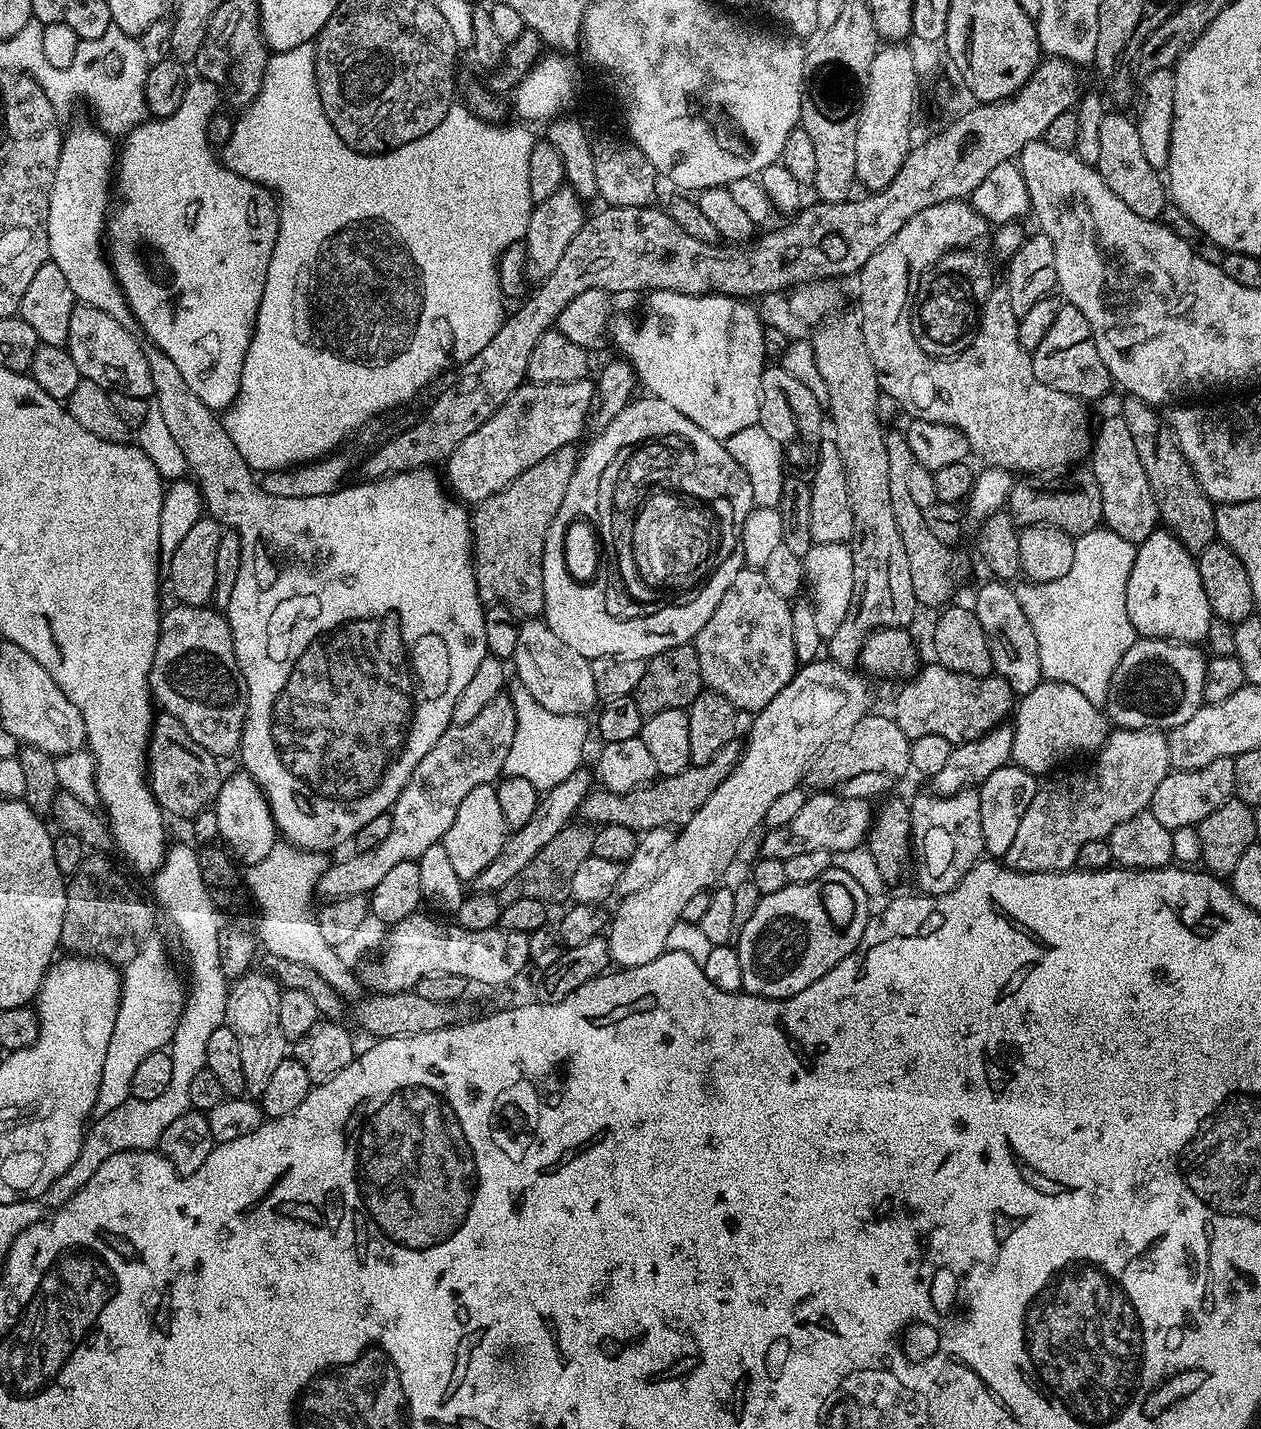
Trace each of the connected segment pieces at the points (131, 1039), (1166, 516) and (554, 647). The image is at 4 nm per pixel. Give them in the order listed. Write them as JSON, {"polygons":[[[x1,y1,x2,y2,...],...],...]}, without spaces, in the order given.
{"polygons":[[[149,939,144,949,128,964,123,965,122,979,120,981,120,1005,118,1018,114,1022,114,1032,110,1034,110,1046,106,1046,106,1060,102,1065,102,1082,98,1082,98,1098,92,1107,92,1116,105,1116,110,1114,122,1102,126,1102,132,1095,134,1082,134,1069,150,1054,167,1049,172,1042,172,1035,176,1023,184,1009,185,985,176,977,176,972,164,961,164,948,156,941]],[[1128,396,1125,401,1122,415,1134,437,1138,462,1142,462,1142,470,1146,470,1150,490,1154,490,1154,502,1160,511,1159,523,1176,535,1186,551,1199,554,1217,539,1216,508,1202,486,1198,486,1196,475,1186,462,1182,450,1176,445,1176,436,1168,427,1165,417,1161,413,1159,416,1156,413,1159,411,1153,405,1136,396]],[[528,618,520,624,515,664,516,676,520,679,517,681,523,688,530,690,534,702,546,706,546,710,554,714,584,716,597,707,592,661,578,654,578,650,566,646,566,642,562,642,562,638,558,638,558,634,554,634,554,630,550,630,543,619]]]}

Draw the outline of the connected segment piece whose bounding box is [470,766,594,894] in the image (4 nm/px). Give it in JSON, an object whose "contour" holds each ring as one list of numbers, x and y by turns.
{"contour":[[582,766,577,772,570,774,570,778,566,778,566,782,558,782,558,786,547,789,541,795,534,815,530,817,530,822,526,822,526,826,521,828,511,829,505,835,502,850,498,850,494,862,490,862,490,866,486,866,486,870,482,870,482,874,478,874,470,882,472,892,500,893,506,886,506,882,510,882,510,878,514,878,514,874,520,873,532,861,534,854,538,854,538,850,542,850,542,846,546,846,546,842,550,842,550,838,554,838,554,834,558,834,566,825,573,823,575,816,572,815,575,812,577,815,583,809,585,798,594,788,593,773,589,769,588,772,587,767]]}

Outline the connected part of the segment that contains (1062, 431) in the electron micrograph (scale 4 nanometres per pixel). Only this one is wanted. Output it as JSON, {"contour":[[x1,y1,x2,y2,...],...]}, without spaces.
{"contour":[[967,199,951,200,950,202,938,202,938,206,926,206,926,210,918,210,918,214,914,214,914,218,910,218,902,226,902,230,898,230,898,234,894,234,894,238,890,238,890,242,886,242,879,248,865,266,858,273,860,280,860,316,858,315,858,323,862,330,862,338,866,342,866,350,870,350,870,362,874,362,874,370,878,374,878,382,880,383,880,391,890,394,894,398,894,402,913,420,925,420,926,422,938,422,945,424,951,428,956,428,962,434,966,434,969,449,973,453,976,452,985,461,983,462,990,468,1001,468,1013,474,1019,472,1052,472,1055,468,1064,468,1067,464,1071,466,1079,465,1081,462,1089,459,1092,451,1092,441,1094,439,1093,429,1088,429,1088,412,1085,401,1078,399,1070,394,1062,394,1062,390,1054,390,1050,386,1046,386,1042,382,1038,382,1038,378,1034,378,1034,370,1032,369,1032,358,1028,351,1018,342,1018,326,1019,319,1014,314,1014,309,1010,307,1010,294,1007,287,993,287,992,292,986,298,984,307,980,310,980,319,974,329,974,335,970,346,965,352,960,352,957,356,949,356,941,358,926,354,918,346,918,342,912,333,912,308,909,307,913,303,916,285,920,283,921,276,927,272,928,267,934,262,938,262,938,258,942,258,947,252,953,250,964,250,969,246,976,246,980,239,987,237,990,232,990,225,982,214,978,214,972,209,971,203]]}

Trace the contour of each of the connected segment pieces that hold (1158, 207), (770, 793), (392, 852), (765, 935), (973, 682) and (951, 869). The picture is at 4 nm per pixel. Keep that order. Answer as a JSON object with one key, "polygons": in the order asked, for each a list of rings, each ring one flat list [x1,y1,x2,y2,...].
{"polygons":[[[1109,111,1102,118,1098,139,1102,147,1094,168,1102,174,1106,186,1110,186,1110,190,1114,190,1114,194,1118,194,1118,198,1122,198,1122,203,1129,210,1134,210,1138,218,1160,220,1164,215,1166,184,1158,169,1146,162,1135,119,1131,115,1123,116,1120,112]],[[817,658,810,664,797,667,796,676,774,698,770,706,755,713,752,729,748,732,748,744,743,749,734,770,702,802,702,806,679,829,676,843,671,856,664,862,663,870,650,882,650,886,638,890,638,894,630,894,619,901,620,905,610,916,610,927,606,932,608,941,608,954,611,963,617,969,623,970,634,966,646,966,646,962,654,962,654,958,661,956,666,950,666,938,670,929,675,924,681,923,680,915,686,902,693,894,707,892,713,886,721,883,720,875,731,866,740,852,740,847,748,840,748,835,757,827,763,825,766,818,766,810,786,790,794,790,805,779,810,762,835,736,845,732,854,722,858,722,863,716,869,715,872,704,872,692,868,684,863,680,865,677,859,671,852,668,843,668,841,664,833,664,827,658]],[[504,694,496,696,494,702,490,702,490,706,485,706,482,714,478,714,478,718,472,718,465,724,453,723,449,726,442,734,442,738,438,738,438,742,434,742,430,754,426,754,426,758,422,758,422,762,418,762,418,766,414,768,414,774,410,774,410,782,406,782,402,794,398,794,398,798,392,804,390,834,386,834,386,838,382,838,382,842,378,842,378,846,374,846,374,850,356,852,351,854,352,856,346,857,345,860,338,861,337,864,329,863,320,878,319,895,324,895,323,899,329,901,341,900,347,896,371,894,374,886,378,886,378,882,382,882,382,877,392,867,398,866,402,862,418,861,430,846,441,843,446,830,450,830,450,825,454,822,454,814,458,814,458,806,462,806,462,798,466,798,466,794,470,794,470,790,474,790,474,786,496,784,501,779,506,754,510,754,510,742,514,742,515,729,516,711,511,699]],[[833,866,824,871,819,880,805,884,788,884,778,894,761,896,750,922,738,929,734,947,742,965,742,989,749,996,765,996,771,1000,788,1000,806,990,822,974,834,970,842,958,855,952,870,919,870,897,863,883,844,868]],[[935,662,927,664,925,663,911,679,899,685,900,693,897,694,896,701,893,702,892,709,890,709,892,719,909,740,922,738,922,734,942,734,942,738,946,738,954,746,965,744,974,738,982,738,982,734,994,730,1013,715,1014,693,1000,676,958,674,954,670,946,670,946,666]],[[969,790,966,792,959,792,953,796,937,796,935,794,927,794,928,796,920,796,915,801,911,801,910,807,912,809,912,839,910,841,910,856,914,861,914,872,916,868,916,884,921,893,930,896,941,896,947,892,952,892,954,886,958,886,958,882,962,882,962,878,967,872,977,864,979,860,985,855,984,843,982,842,982,806,980,805,980,793,976,790]]]}

